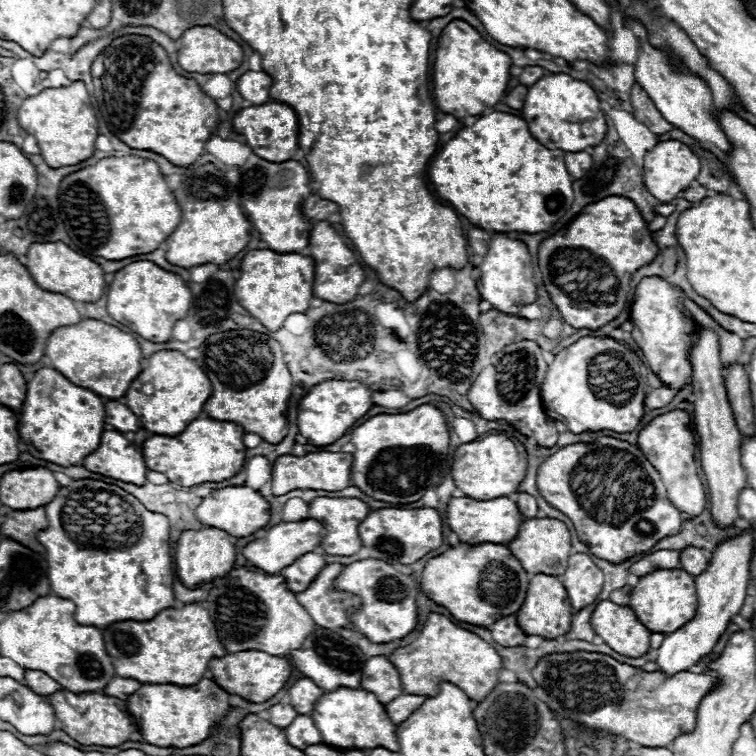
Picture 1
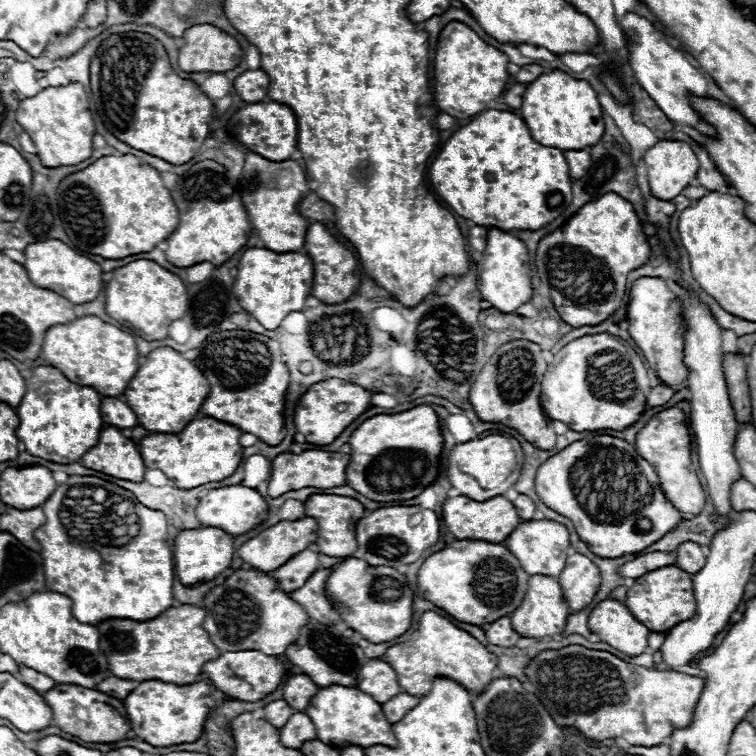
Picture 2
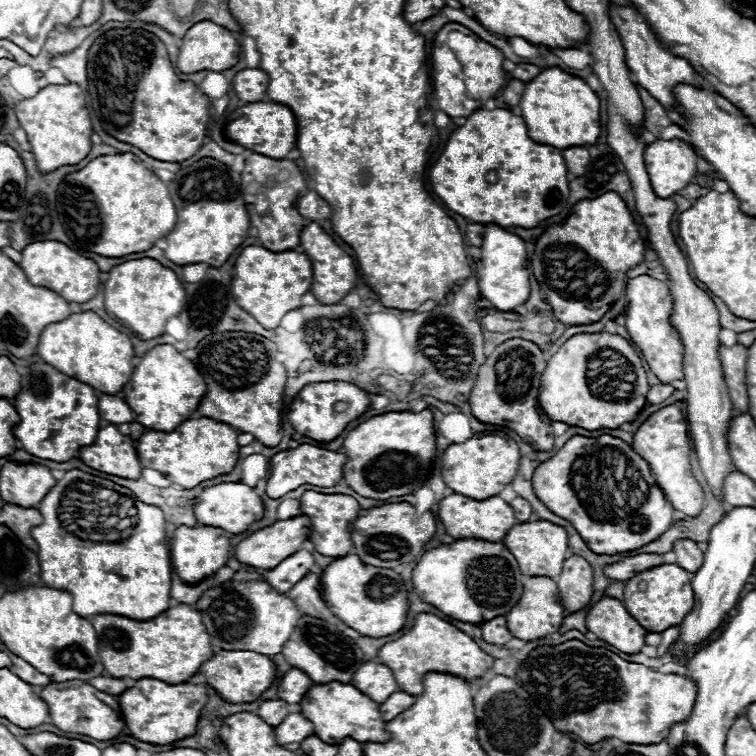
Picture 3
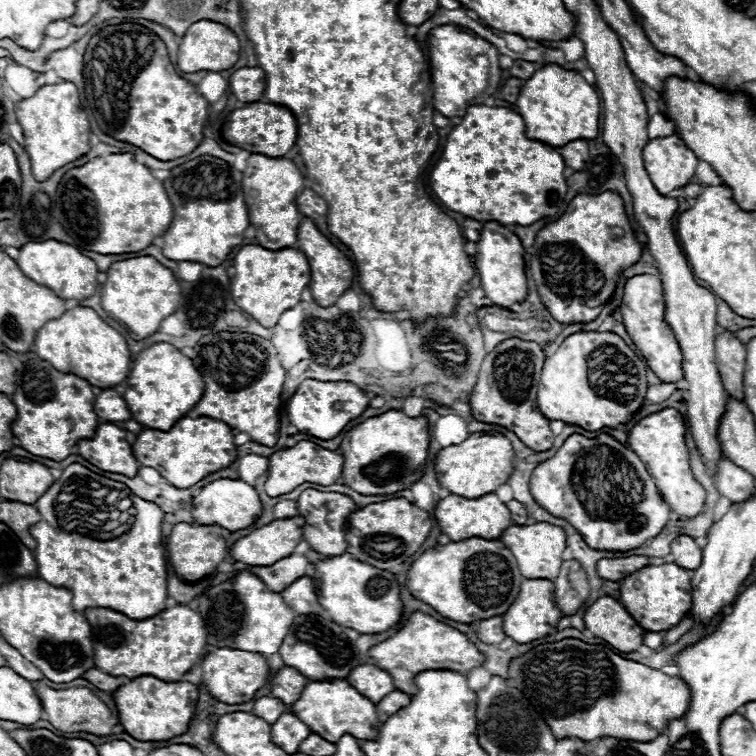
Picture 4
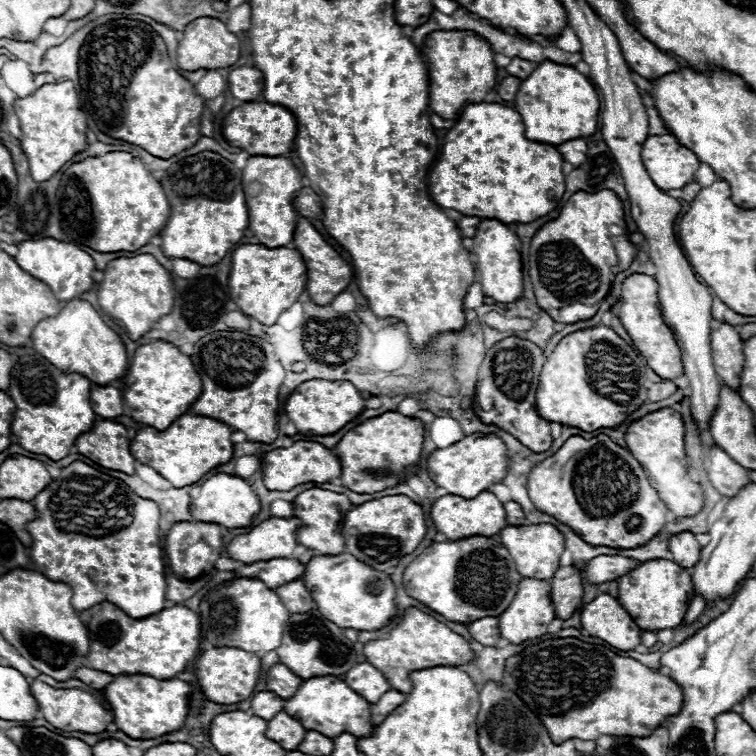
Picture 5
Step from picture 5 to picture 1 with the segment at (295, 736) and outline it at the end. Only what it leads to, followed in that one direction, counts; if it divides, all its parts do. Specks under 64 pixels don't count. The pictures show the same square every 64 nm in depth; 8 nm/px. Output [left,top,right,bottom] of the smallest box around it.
[284,714,320,748]

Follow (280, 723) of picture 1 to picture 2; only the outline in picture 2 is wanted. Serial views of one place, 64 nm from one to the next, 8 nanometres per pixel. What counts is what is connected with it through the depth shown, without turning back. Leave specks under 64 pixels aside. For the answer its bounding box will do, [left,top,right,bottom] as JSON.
[264,700,296,728]

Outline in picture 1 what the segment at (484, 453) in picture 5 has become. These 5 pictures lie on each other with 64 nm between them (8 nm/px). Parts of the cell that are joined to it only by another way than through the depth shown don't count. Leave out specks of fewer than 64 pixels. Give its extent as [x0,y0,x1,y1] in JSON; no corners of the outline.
[450,434,528,500]

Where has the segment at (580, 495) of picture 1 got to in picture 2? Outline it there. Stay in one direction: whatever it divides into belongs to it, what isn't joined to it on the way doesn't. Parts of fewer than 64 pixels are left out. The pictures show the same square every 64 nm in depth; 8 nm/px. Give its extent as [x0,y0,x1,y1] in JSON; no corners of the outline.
[534,436,682,558]

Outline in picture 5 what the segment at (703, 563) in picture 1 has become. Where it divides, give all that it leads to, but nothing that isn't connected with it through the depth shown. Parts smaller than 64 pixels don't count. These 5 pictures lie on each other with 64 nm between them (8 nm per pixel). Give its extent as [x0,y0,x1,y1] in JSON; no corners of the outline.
[670,532,700,568]

